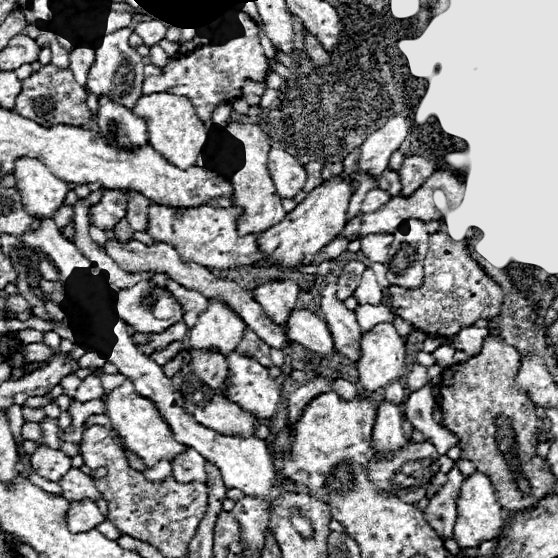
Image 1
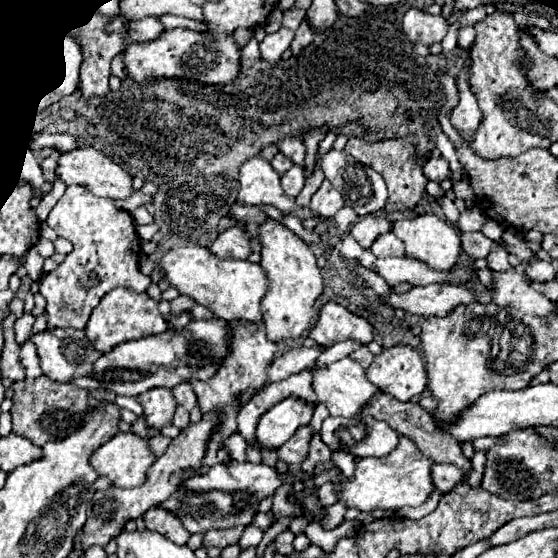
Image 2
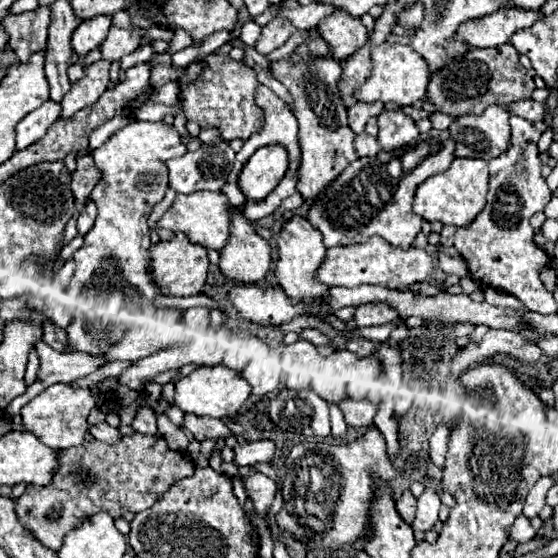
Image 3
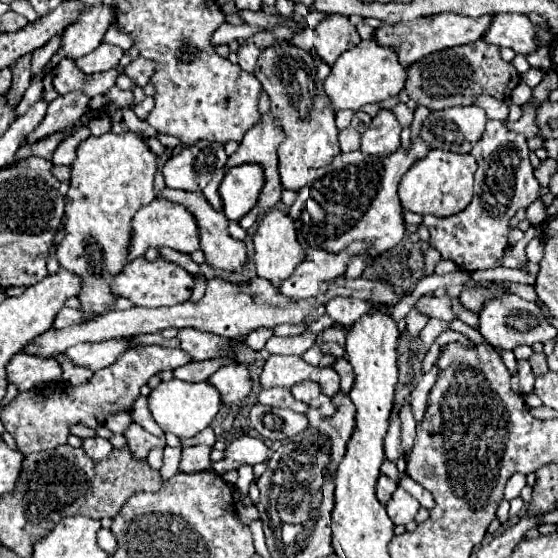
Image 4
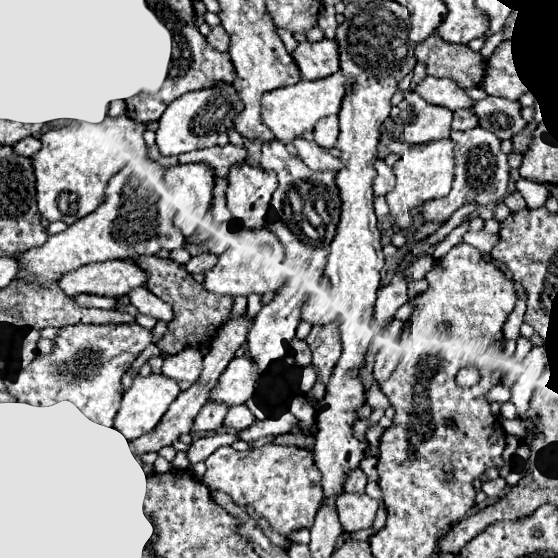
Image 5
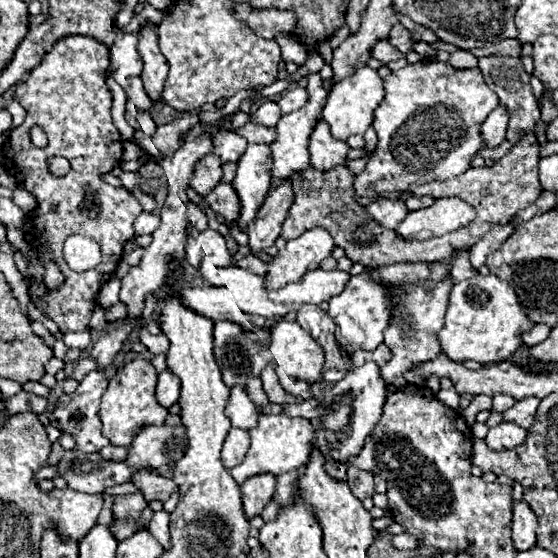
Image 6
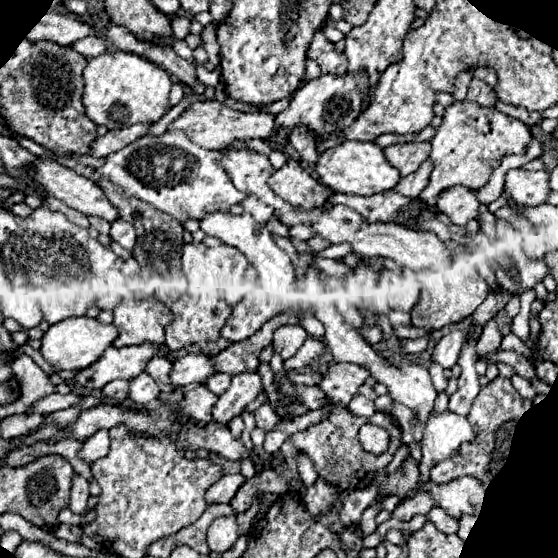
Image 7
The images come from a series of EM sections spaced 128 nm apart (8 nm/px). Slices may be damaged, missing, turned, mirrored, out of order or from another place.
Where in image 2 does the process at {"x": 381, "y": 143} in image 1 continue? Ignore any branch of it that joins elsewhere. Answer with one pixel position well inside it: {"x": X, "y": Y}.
{"x": 259, "y": 183}

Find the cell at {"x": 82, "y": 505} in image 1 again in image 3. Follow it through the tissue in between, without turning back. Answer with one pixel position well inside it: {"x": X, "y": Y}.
{"x": 93, "y": 30}

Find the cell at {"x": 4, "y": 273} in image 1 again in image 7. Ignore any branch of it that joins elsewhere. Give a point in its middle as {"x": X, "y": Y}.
{"x": 406, "y": 158}

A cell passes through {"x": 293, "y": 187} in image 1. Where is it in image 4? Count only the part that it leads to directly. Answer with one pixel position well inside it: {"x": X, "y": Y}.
{"x": 344, "y": 311}

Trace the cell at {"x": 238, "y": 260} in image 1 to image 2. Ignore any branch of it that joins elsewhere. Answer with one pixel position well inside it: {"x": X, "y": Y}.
{"x": 245, "y": 365}

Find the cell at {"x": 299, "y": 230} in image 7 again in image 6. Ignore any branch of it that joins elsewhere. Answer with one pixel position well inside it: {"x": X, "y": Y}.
{"x": 275, "y": 394}

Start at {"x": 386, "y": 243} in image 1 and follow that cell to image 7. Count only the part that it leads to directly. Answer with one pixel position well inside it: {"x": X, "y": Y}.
{"x": 198, "y": 404}

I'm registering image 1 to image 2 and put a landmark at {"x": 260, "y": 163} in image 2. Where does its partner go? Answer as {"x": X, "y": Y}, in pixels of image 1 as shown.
{"x": 378, "y": 169}

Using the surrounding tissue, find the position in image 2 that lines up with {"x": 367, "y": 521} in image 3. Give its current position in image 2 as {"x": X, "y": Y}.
{"x": 338, "y": 55}

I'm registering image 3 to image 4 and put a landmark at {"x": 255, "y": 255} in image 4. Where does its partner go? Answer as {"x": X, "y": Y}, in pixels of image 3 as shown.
{"x": 268, "y": 247}

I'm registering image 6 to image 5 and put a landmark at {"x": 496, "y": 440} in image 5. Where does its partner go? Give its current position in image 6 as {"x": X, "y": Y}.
{"x": 6, "y": 159}

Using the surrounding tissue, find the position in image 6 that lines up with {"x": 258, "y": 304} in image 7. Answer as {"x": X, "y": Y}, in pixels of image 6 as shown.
{"x": 254, "y": 246}

